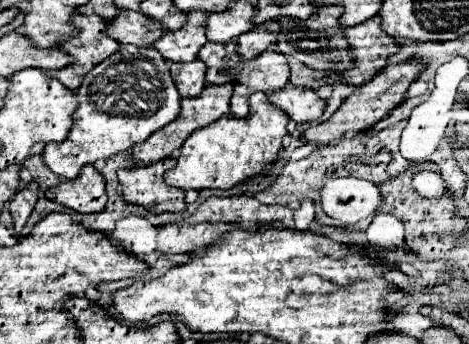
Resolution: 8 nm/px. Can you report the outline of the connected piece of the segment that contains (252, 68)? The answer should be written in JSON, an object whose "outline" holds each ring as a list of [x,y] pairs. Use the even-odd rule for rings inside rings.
{"outline":[[[263,52],[259,56],[255,56],[253,60],[249,62],[243,62],[239,64],[239,68],[235,68],[233,72],[233,96],[231,96],[231,114],[235,118],[245,118],[247,112],[249,112],[249,106],[247,106],[247,98],[261,90],[261,92],[275,92],[279,88],[283,88],[285,84],[289,82],[289,64],[287,64],[287,58],[285,54],[279,54],[279,52]]]}

